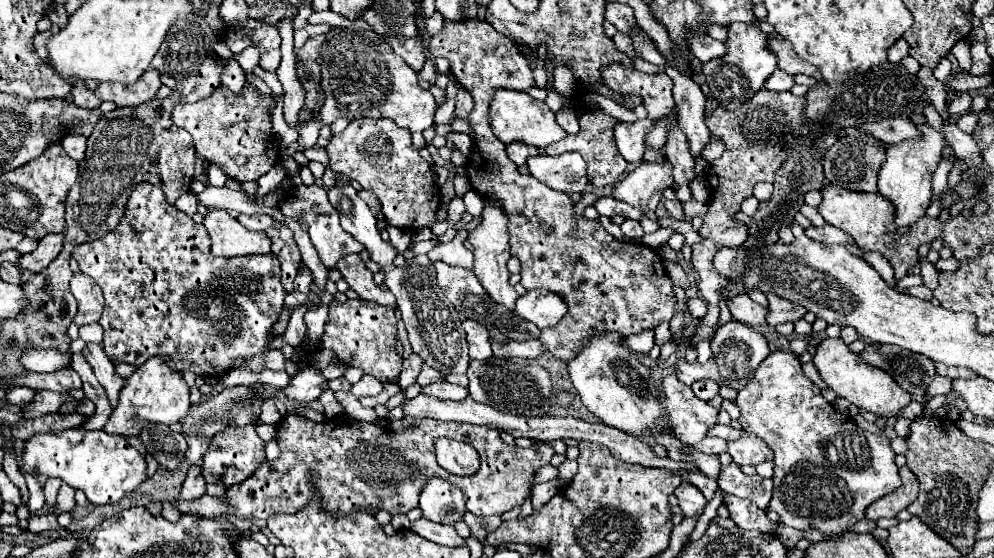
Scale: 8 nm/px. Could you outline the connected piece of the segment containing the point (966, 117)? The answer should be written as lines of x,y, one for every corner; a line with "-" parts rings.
962,114
962,118
960,118
960,126
962,126
962,132
966,132
966,134
972,134
974,132
974,128
978,126
978,114

